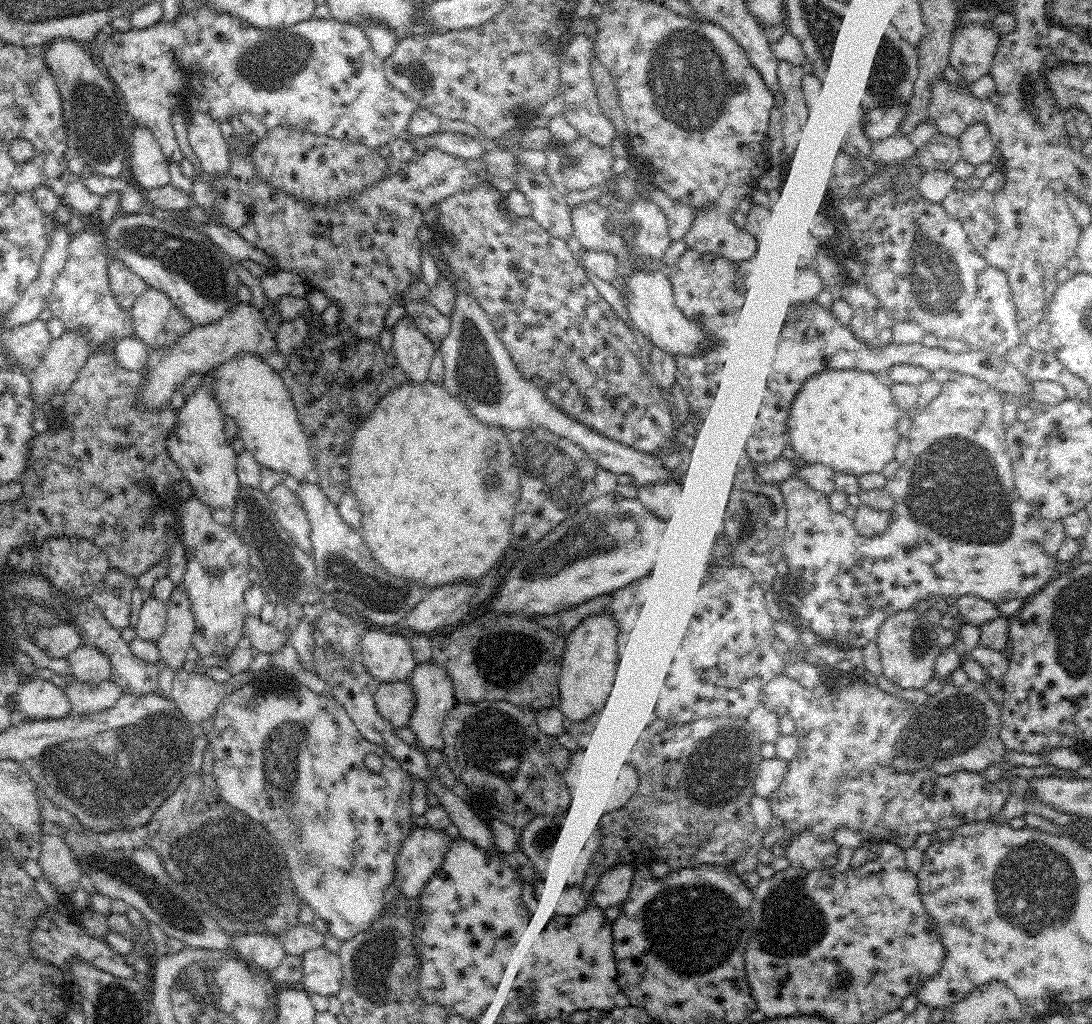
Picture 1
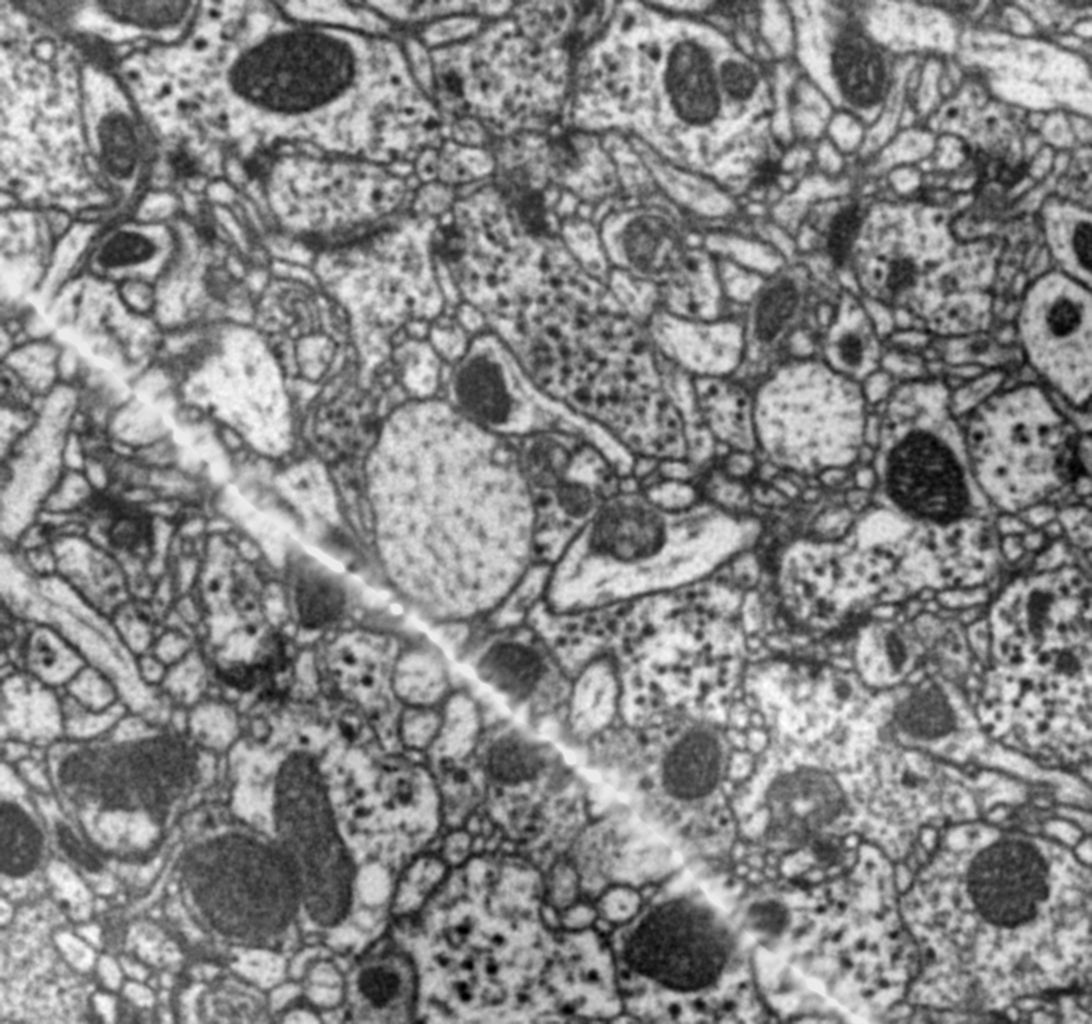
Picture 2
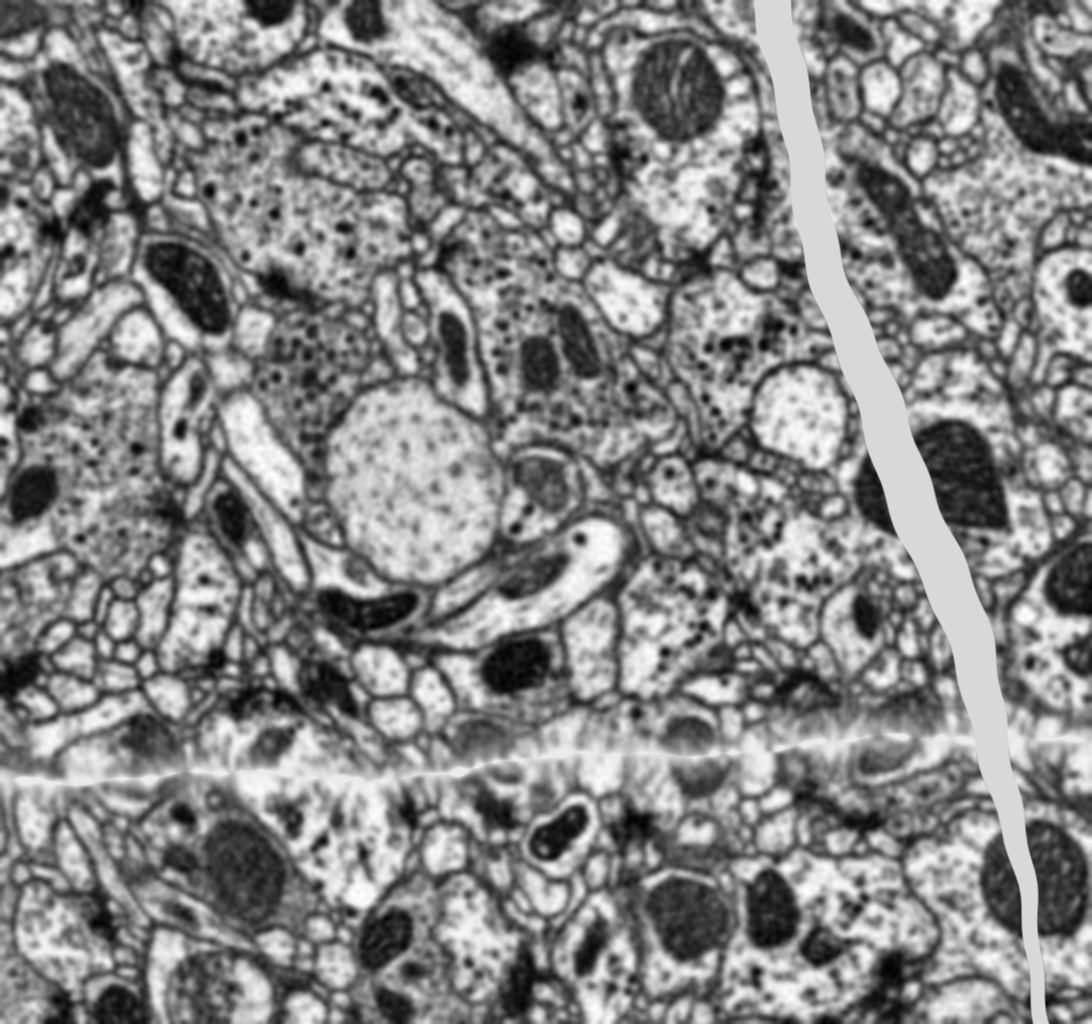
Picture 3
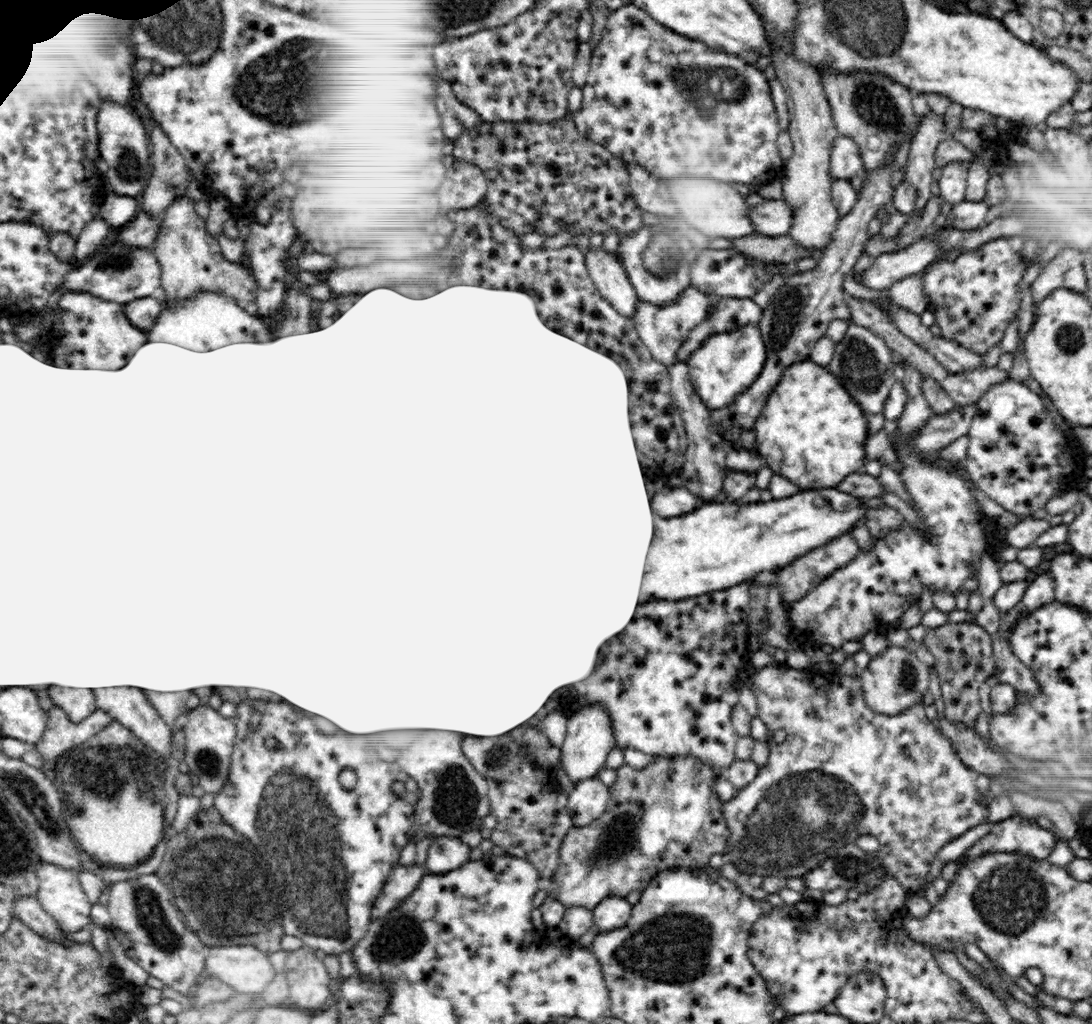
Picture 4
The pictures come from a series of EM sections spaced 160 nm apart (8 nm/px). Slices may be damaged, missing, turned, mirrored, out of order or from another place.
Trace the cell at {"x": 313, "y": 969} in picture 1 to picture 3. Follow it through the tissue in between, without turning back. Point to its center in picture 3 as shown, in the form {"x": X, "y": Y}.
{"x": 336, "y": 967}

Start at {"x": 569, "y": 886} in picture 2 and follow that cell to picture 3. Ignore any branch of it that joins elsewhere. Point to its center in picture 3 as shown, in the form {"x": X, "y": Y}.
{"x": 557, "y": 843}

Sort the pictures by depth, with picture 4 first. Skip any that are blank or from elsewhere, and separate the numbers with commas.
4, 2, 1, 3

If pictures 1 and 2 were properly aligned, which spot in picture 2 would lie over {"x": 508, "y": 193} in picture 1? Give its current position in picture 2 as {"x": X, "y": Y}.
{"x": 527, "y": 197}

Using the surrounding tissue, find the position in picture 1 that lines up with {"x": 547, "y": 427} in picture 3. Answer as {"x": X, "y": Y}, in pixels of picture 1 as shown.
{"x": 560, "y": 415}

